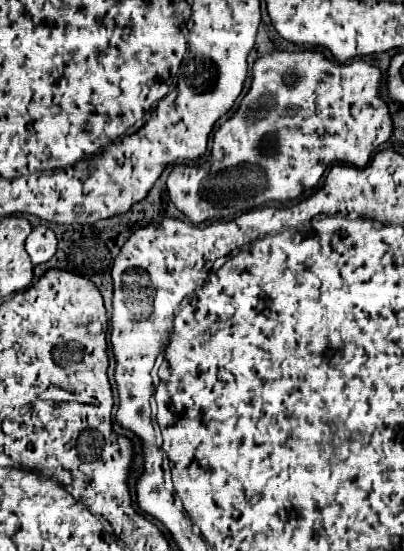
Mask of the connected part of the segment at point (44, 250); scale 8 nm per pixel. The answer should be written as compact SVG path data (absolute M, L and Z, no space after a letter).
M46 225L34 227L34 231L26 239L26 251L34 265L46 263L56 253L56 247L58 247L58 239L54 231Z

